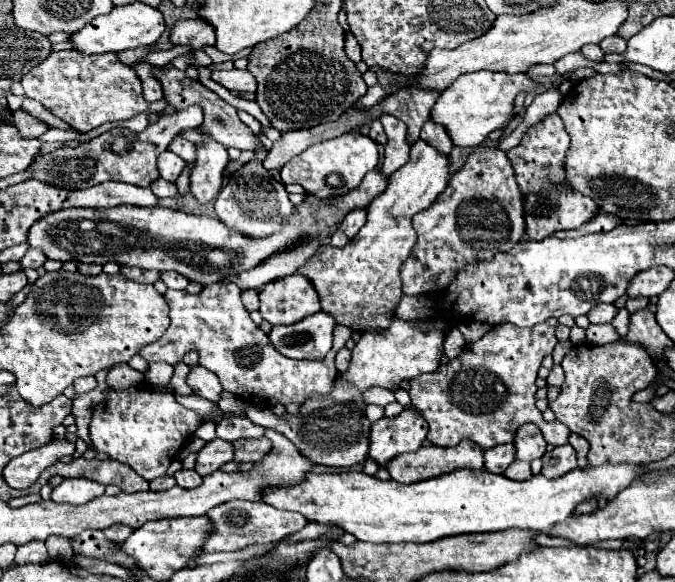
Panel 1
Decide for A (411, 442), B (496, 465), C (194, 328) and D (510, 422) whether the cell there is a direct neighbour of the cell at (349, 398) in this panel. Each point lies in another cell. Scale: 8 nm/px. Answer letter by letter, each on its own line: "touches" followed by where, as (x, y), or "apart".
A: touches (369, 439)
B: apart
C: touches (321, 393)
D: touches (426, 372)

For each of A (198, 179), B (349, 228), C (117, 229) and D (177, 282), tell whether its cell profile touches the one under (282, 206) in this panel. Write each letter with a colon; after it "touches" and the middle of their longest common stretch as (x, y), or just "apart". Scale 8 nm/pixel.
A: touches (217, 193)
B: apart
C: touches (249, 234)
D: apart

